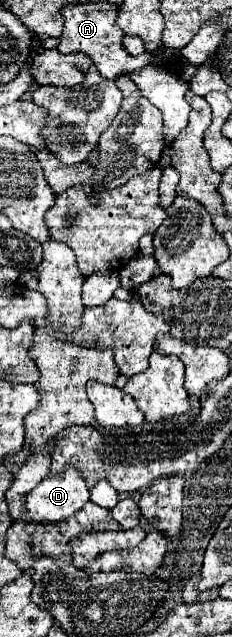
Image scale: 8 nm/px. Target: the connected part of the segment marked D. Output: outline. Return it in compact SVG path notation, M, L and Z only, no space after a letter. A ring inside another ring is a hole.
M68 467L64 473L50 473L32 493L24 495L24 521L64 521L80 511L88 499L90 489L84 477L80 477L80 471Z

